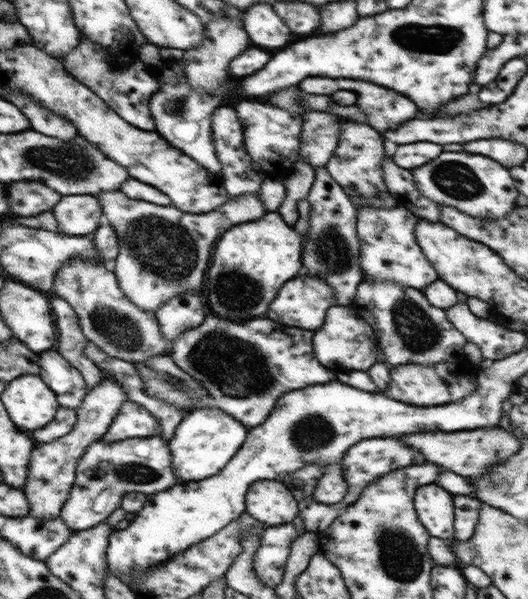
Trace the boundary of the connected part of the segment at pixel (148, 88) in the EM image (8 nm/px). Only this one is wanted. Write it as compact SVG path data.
M83 37L77 43L77 46L65 55L62 64L67 73L75 77L81 84L89 87L107 103L111 110L115 110L129 124L141 130L156 130L155 119L151 115L151 109L149 109L149 100L159 90L160 82L154 77L151 68L145 70L143 61L137 60L125 65L122 69L119 69L119 67L115 69L113 65L109 65L107 57L99 49L99 45L87 40L87 37Z

